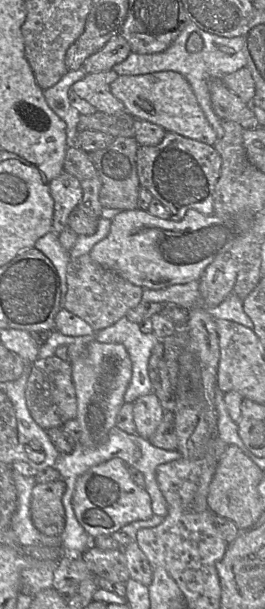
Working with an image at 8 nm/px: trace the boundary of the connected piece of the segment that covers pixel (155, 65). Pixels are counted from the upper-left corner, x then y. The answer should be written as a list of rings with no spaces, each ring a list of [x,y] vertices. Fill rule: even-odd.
[[[187,17],[184,29],[166,50],[154,54],[138,54],[131,52],[123,62],[114,65],[112,70],[114,70],[118,75],[140,75],[160,71],[174,71],[180,73],[190,84],[196,99],[209,124],[214,129],[217,138],[221,139],[224,136],[224,130],[221,124],[221,119],[214,113],[212,109],[208,82],[212,78],[222,79],[222,77],[225,75],[236,72],[240,68],[246,66],[243,45],[243,36],[227,38],[209,33],[199,28]],[[193,33],[200,35],[203,40],[203,47],[200,51],[190,53],[186,49],[186,42],[189,36]],[[221,46],[232,48],[233,53],[224,53],[220,49]]]

